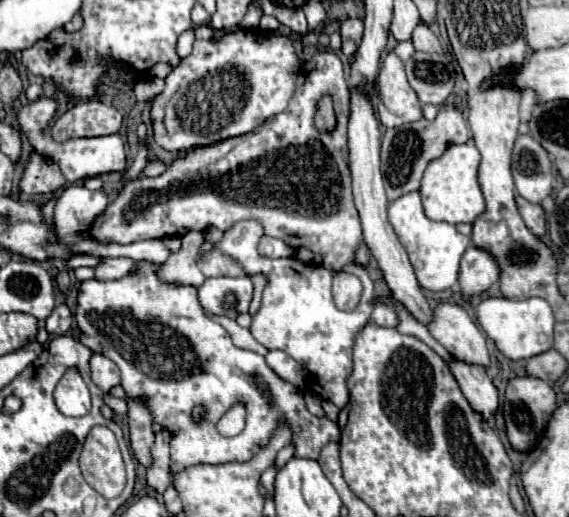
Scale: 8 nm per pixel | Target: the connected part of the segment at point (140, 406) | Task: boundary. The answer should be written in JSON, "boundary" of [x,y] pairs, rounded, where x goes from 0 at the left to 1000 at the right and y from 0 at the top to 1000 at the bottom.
{"boundary":[[[200,747],[200,754],[193,754],[200,766],[218,770],[225,778],[225,805],[228,805],[228,867],[239,882],[239,890],[253,901],[264,905],[267,901],[267,874],[264,867],[271,863],[271,801],[257,781],[257,770],[225,770],[221,758],[214,754],[214,747]]]}

